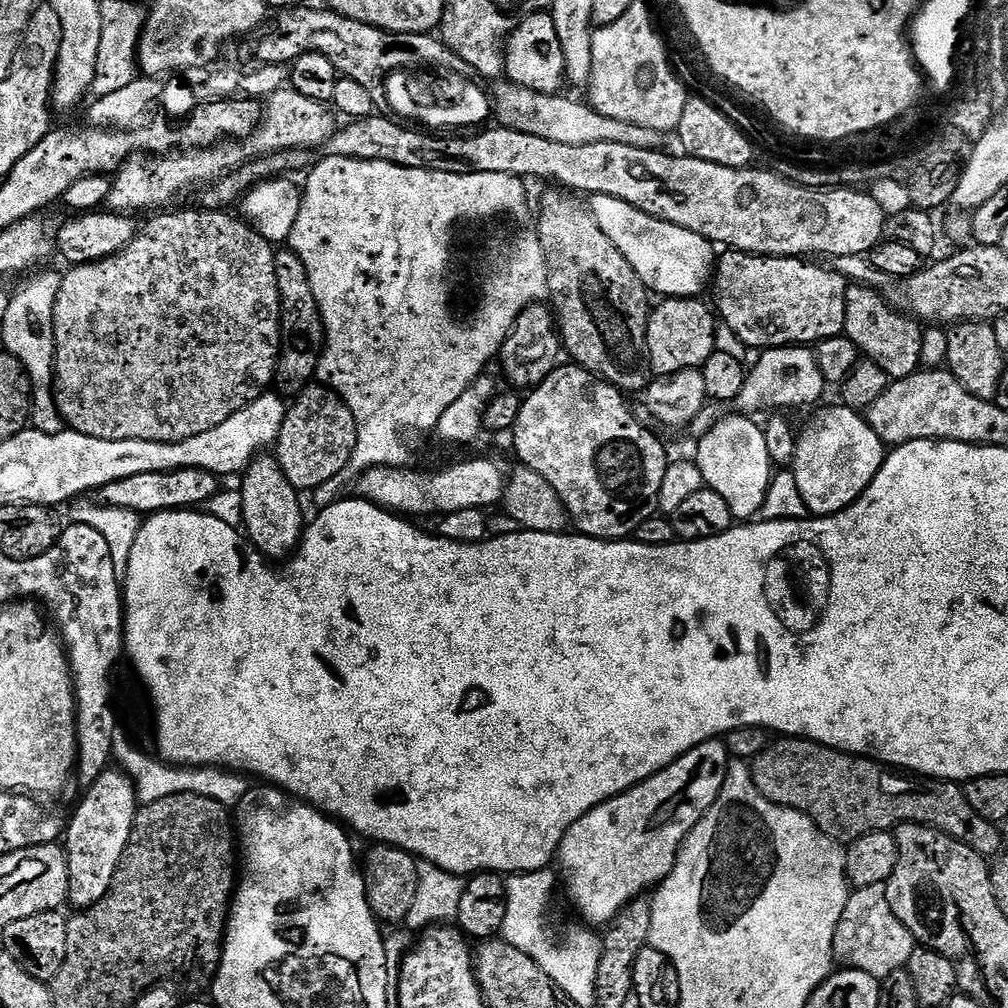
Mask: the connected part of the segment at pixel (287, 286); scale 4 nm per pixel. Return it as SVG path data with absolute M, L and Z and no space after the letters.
M291 250L277 251L274 258L274 274L278 274L281 311L280 360L276 363L274 388L285 398L295 398L316 380L320 355L323 354L326 343L326 333L322 314L318 310L318 298L314 298L310 277L298 254Z

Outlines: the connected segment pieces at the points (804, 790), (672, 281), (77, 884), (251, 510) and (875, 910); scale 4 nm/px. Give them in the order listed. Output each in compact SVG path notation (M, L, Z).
M777 740L780 741L769 743L768 748L751 761L754 786L770 802L806 814L831 840L842 846L871 832L892 832L902 824L927 824L961 840L982 857L992 858L1001 851L1001 829L972 809L957 781L901 774L866 756L840 752L813 740Z
M592 196L590 200L592 217L602 226L602 234L618 246L618 250L634 266L638 278L653 293L660 296L696 296L704 287L709 287L714 276L714 269L718 259L717 249L712 241L702 238L702 234L694 234L694 230L682 230L682 226L674 226L665 220L654 218L626 202L622 202L613 196Z
M119 770L103 772L96 781L87 785L76 813L66 824L62 847L68 853L68 898L73 909L83 910L94 906L110 890L110 882L120 865L122 854L130 842L136 821L138 801L136 787L126 773Z
M261 454L248 465L240 484L240 516L244 519L243 531L249 541L269 561L284 562L300 547L306 519L300 505L301 493L290 486L290 478L282 472L275 455Z
M885 885L857 888L846 902L846 910L842 910L841 921L834 933L833 954L845 969L854 972L865 972L875 980L885 980L890 974L901 971L907 965L912 951L918 942L898 922L898 914L890 910L890 898Z

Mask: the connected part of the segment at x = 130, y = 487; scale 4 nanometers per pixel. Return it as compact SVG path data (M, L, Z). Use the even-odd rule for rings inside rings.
M174 470L162 474L134 474L131 478L118 478L118 482L110 482L105 488L99 489L99 503L114 506L122 510L134 510L141 514L157 512L179 512L196 510L207 500L216 496L222 484L221 477L210 470Z

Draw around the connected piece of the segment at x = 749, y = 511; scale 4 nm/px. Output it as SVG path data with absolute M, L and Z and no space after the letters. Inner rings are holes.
M721 415L720 421L705 436L699 437L697 444L700 445L696 448L694 462L698 466L698 470L702 470L702 478L705 485L711 488L714 494L722 494L722 498L726 498L726 506L730 506L730 514L733 521L748 522L760 516L763 502L766 501L768 487L771 486L774 465L770 458L770 453L766 450L763 427L759 423L756 425L752 421L755 419L749 418L747 415L731 415Z

